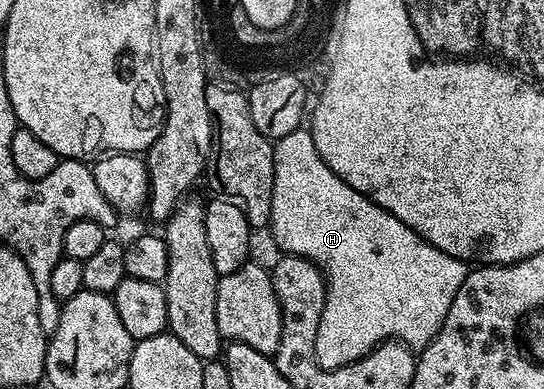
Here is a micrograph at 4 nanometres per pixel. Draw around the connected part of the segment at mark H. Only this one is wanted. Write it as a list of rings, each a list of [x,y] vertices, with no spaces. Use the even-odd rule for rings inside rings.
[[[309,129],[292,131],[287,133],[287,137],[273,143],[273,188],[271,189],[271,217],[267,231],[268,234],[273,234],[274,241],[282,247],[280,250],[284,254],[298,255],[311,261],[325,277],[323,317],[319,317],[319,333],[313,342],[317,363],[325,371],[333,371],[337,367],[345,367],[349,363],[359,361],[364,355],[368,355],[374,347],[386,341],[404,343],[406,347],[414,349],[426,347],[435,337],[435,333],[439,333],[439,329],[447,317],[447,309],[451,309],[451,301],[455,301],[455,293],[459,293],[459,285],[463,285],[463,281],[470,273],[470,268],[465,260],[456,259],[443,253],[443,249],[435,249],[435,245],[431,245],[425,239],[420,239],[411,228],[403,225],[403,221],[399,221],[399,217],[387,213],[387,209],[372,203],[369,196],[351,189],[351,185],[347,185],[347,181],[339,178],[319,157],[319,149],[315,149],[313,133]]]

